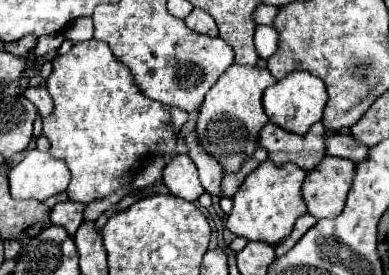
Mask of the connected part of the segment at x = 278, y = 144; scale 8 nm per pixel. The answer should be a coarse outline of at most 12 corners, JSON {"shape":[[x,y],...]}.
{"shape":[[269,122],[259,144],[275,164],[309,172],[325,158],[325,126],[299,136]]}

